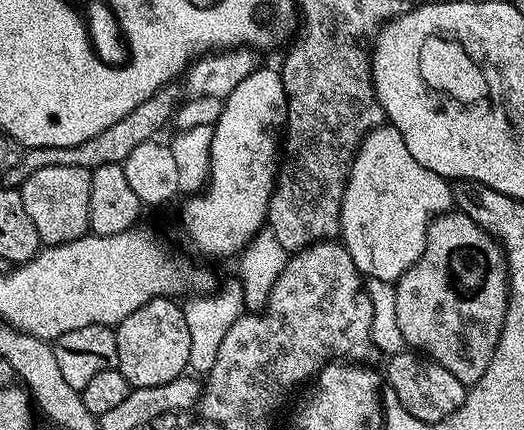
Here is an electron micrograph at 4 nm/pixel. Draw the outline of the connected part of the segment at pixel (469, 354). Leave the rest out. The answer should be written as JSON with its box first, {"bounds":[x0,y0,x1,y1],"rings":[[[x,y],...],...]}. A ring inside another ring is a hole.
{"bounds":[394,212,508,388],"rings":[[[459,212],[437,214],[432,223],[428,225],[426,248],[422,252],[422,256],[394,285],[396,287],[396,307],[398,308],[398,328],[402,328],[405,343],[413,351],[442,364],[442,368],[446,368],[446,372],[458,376],[458,380],[465,388],[471,388],[476,385],[478,380],[482,380],[482,372],[486,372],[486,368],[490,368],[490,360],[498,348],[498,340],[502,336],[502,324],[506,320],[506,308],[508,307],[508,261],[504,258],[504,249],[500,247],[499,242],[492,235],[487,234],[480,227],[480,223],[470,220],[470,216]]]}

